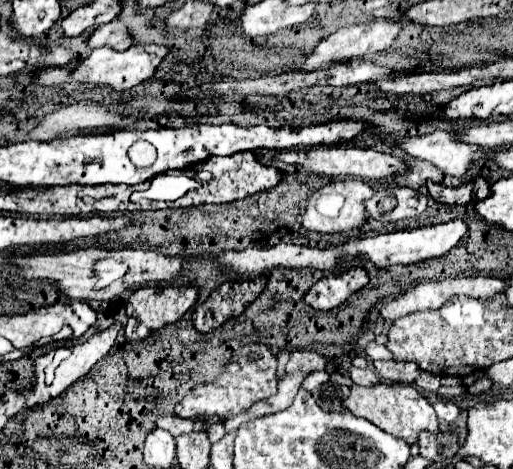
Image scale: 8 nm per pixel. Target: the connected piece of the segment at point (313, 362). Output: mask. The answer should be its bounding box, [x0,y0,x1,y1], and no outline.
[287,350,325,374]

